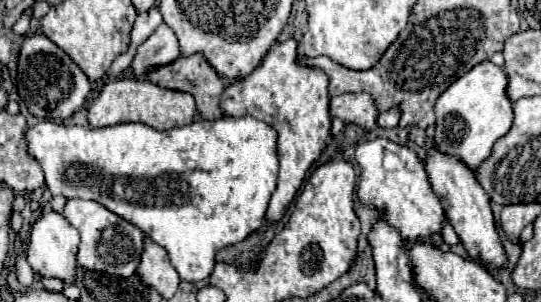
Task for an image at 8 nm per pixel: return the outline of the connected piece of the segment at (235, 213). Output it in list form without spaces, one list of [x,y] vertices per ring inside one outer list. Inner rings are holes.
[[[253,116],[195,120],[187,126],[163,132],[141,122],[85,128],[41,120],[35,128],[29,128],[25,136],[29,152],[41,164],[45,186],[53,196],[97,200],[113,214],[125,218],[167,250],[171,264],[185,282],[209,278],[215,266],[215,254],[221,248],[245,240],[263,224],[277,182],[277,132]],[[69,168],[77,168],[73,180],[67,180]]]

